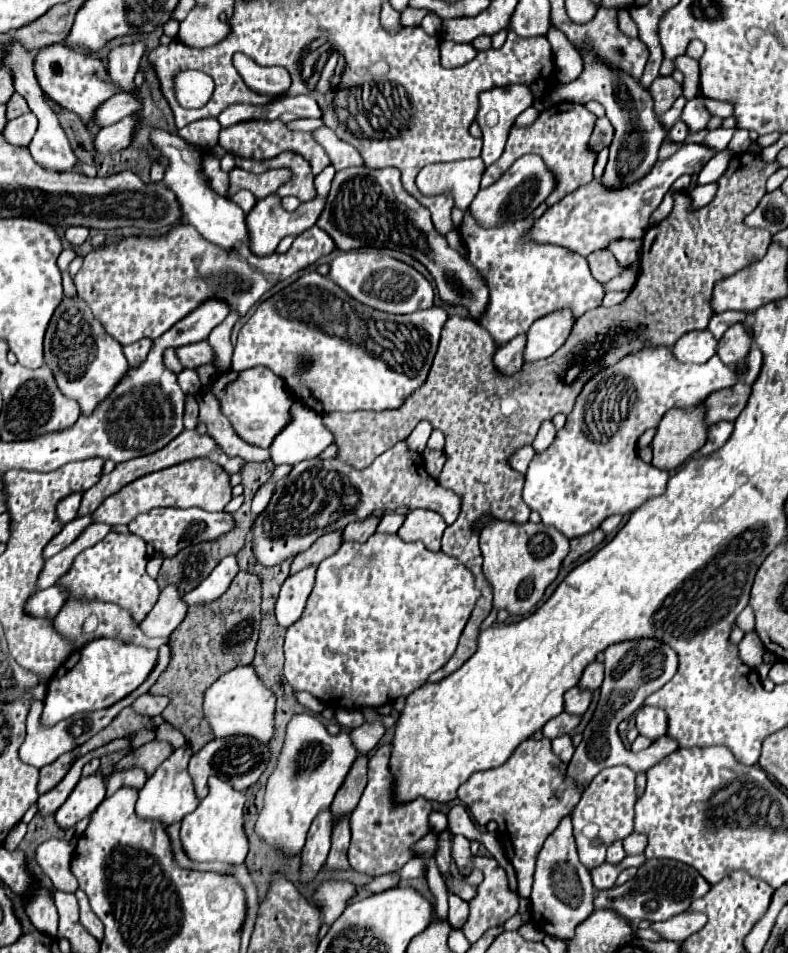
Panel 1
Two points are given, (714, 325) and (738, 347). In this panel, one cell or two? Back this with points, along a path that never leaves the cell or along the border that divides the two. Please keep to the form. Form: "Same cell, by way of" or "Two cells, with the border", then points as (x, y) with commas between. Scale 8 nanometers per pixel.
Two cells, with the border (718, 341), (723, 337), (723, 334), (731, 326), (733, 326), (733, 324), (736, 324), (738, 321), (748, 326)

